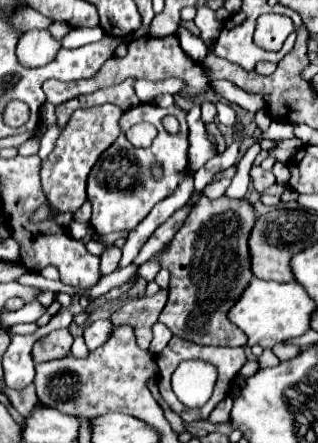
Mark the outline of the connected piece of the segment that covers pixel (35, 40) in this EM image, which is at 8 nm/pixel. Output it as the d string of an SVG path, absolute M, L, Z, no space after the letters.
M25 31L17 43L17 57L25 67L43 67L49 59L53 59L59 47L61 43L55 41L49 31Z

